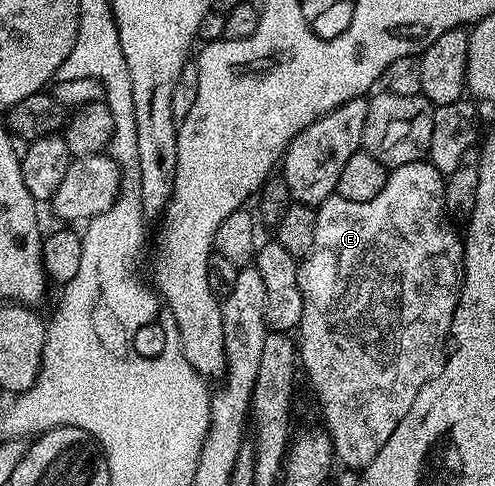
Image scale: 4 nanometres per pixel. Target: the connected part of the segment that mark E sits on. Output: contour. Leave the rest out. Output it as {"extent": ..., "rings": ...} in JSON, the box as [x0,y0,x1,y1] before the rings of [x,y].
{"extent":[298,160,464,470],"rings":[[[419,160],[406,166],[398,166],[388,173],[388,181],[378,194],[378,198],[370,198],[370,202],[350,202],[335,194],[327,196],[316,208],[316,225],[314,226],[314,246],[298,264],[298,290],[302,290],[302,318],[298,329],[298,360],[302,372],[308,375],[316,396],[320,399],[320,408],[324,411],[324,424],[328,437],[332,440],[332,450],[337,461],[344,463],[348,470],[362,470],[374,458],[378,458],[378,450],[386,446],[390,434],[398,430],[398,422],[406,418],[406,410],[414,406],[414,398],[418,398],[418,390],[426,386],[426,382],[440,371],[440,365],[446,359],[446,349],[450,344],[452,319],[460,301],[460,286],[464,266],[464,242],[461,233],[444,225],[446,209],[444,206],[445,177],[431,162]]]}

